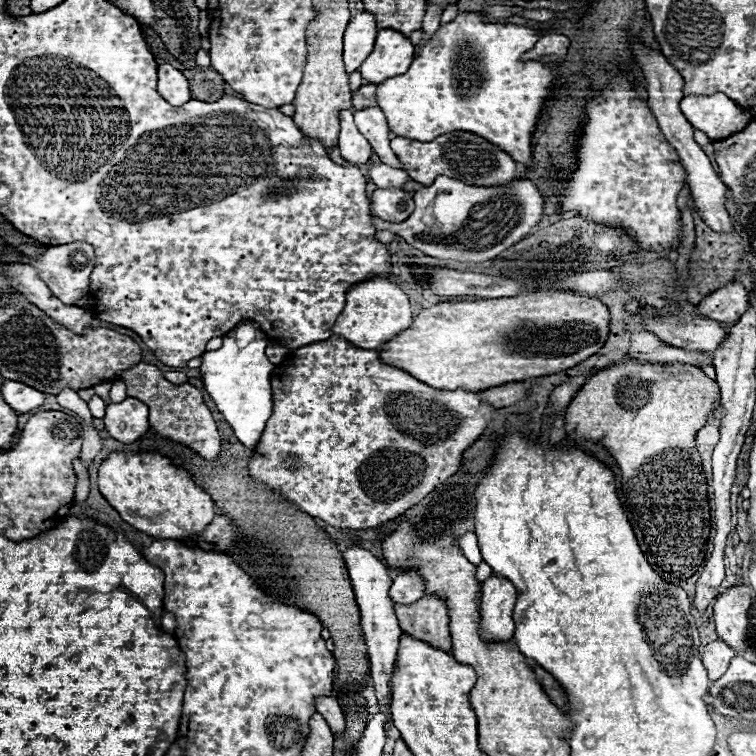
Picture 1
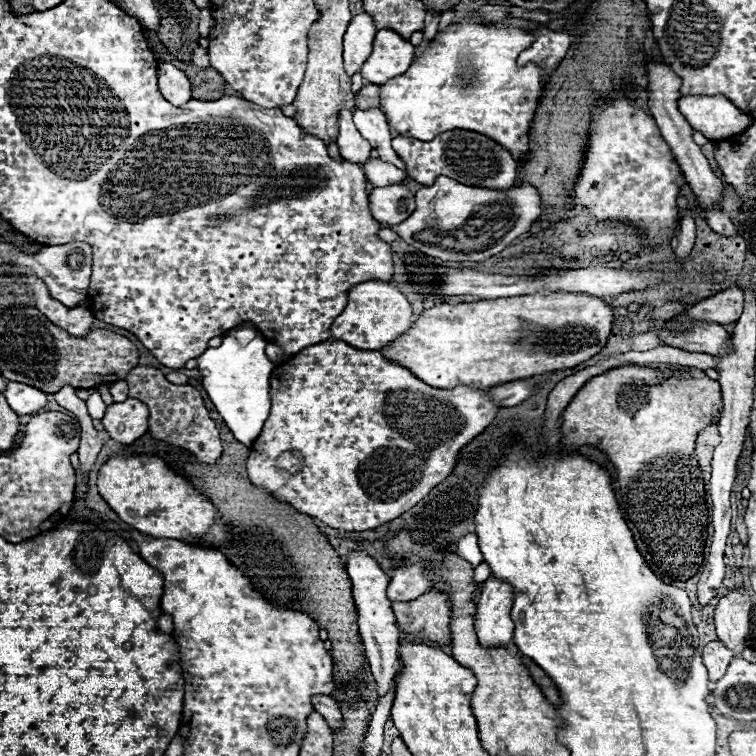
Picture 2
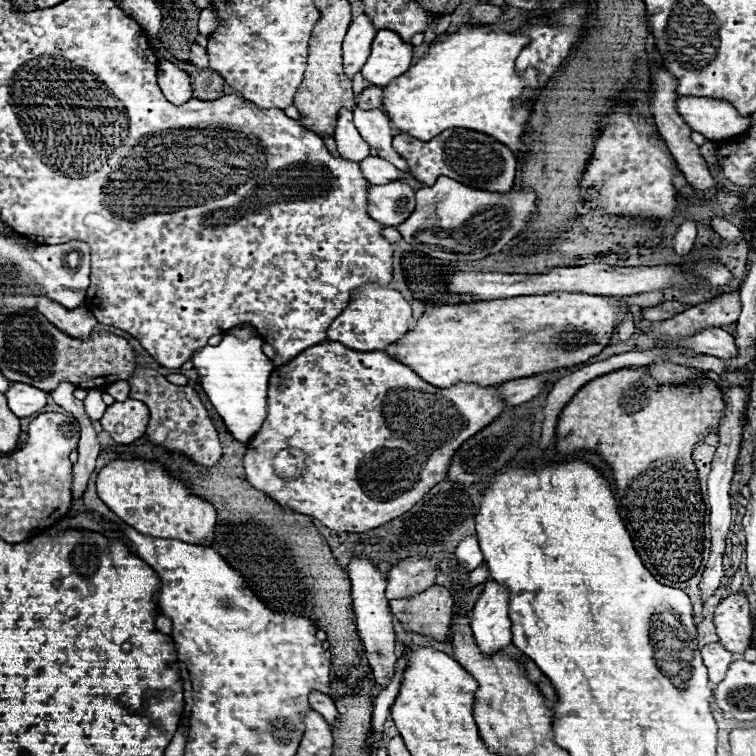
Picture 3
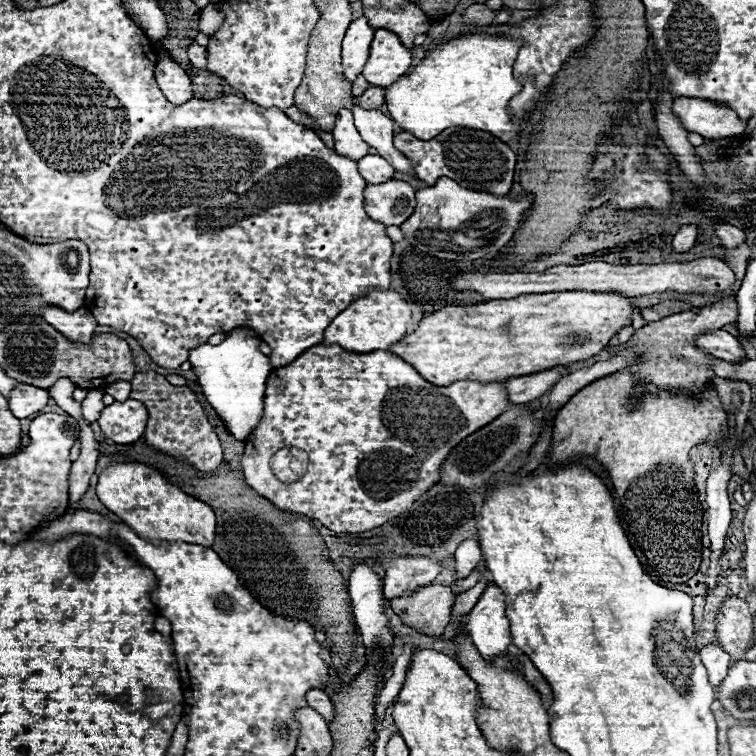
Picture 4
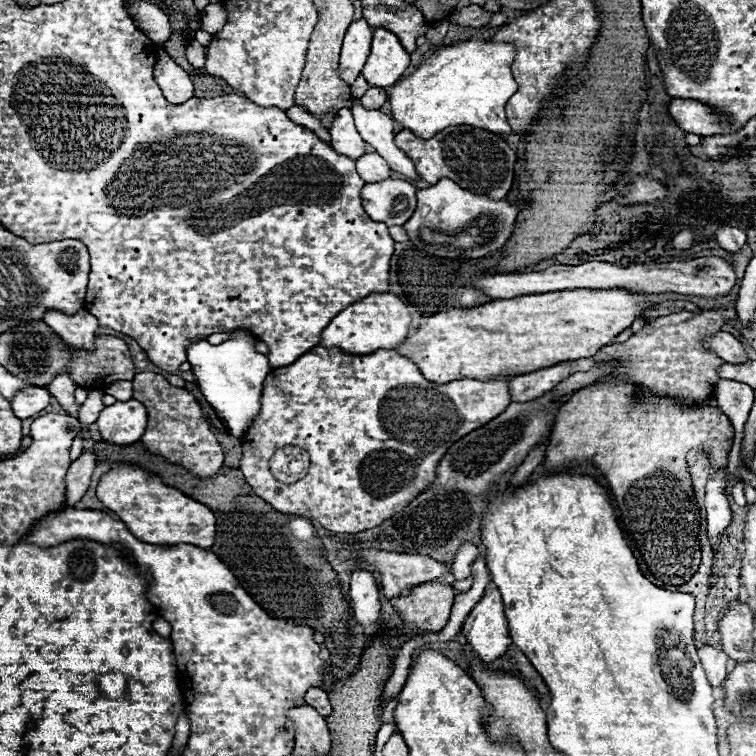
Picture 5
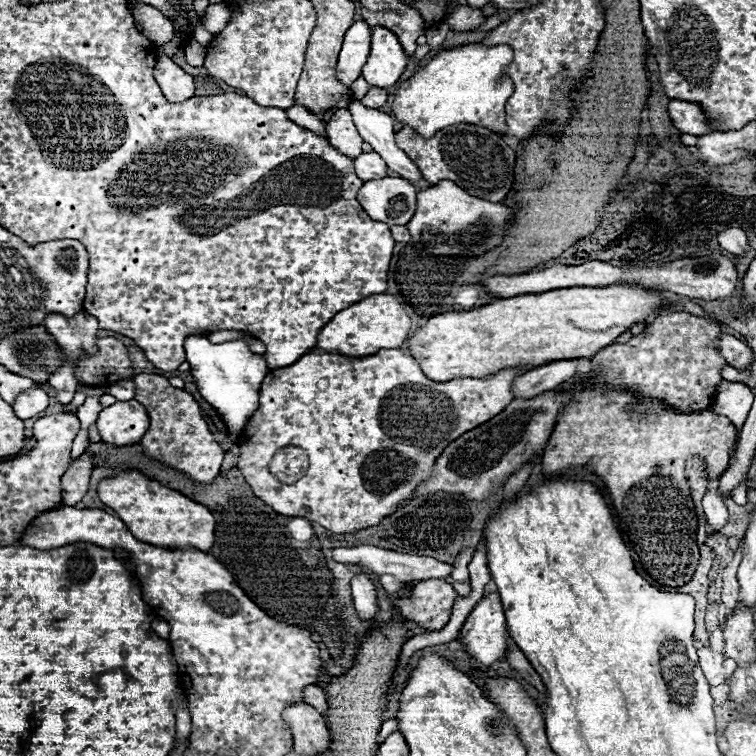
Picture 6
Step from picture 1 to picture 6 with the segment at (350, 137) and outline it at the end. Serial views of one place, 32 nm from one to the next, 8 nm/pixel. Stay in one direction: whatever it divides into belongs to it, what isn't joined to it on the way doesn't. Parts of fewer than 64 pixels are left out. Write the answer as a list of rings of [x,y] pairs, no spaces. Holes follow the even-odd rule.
[[[340,108],[338,112],[334,112],[330,122],[326,122],[326,134],[328,134],[328,140],[332,142],[332,146],[338,148],[342,154],[346,154],[350,158],[362,154],[364,140],[358,136],[352,116],[346,108]]]

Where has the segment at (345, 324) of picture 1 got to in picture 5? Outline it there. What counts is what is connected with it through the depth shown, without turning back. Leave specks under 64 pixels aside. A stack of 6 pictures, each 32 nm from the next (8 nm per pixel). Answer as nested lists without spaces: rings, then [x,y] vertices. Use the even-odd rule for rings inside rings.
[[[374,292],[372,296],[366,296],[330,320],[330,324],[322,330],[322,348],[340,348],[346,354],[372,354],[376,350],[390,350],[402,344],[406,340],[410,328],[410,312],[406,304],[390,292]]]

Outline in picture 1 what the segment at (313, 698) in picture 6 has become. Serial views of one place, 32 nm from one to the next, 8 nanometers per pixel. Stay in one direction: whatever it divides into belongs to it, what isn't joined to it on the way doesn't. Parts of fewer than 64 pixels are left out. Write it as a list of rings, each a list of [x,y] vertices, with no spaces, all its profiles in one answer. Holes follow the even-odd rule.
[[[318,696],[314,700],[314,706],[316,706],[316,712],[320,712],[326,718],[326,722],[330,724],[330,728],[332,728],[334,734],[342,734],[344,732],[344,728],[346,728],[344,714],[342,714],[340,704],[334,698],[330,698],[330,696]]]

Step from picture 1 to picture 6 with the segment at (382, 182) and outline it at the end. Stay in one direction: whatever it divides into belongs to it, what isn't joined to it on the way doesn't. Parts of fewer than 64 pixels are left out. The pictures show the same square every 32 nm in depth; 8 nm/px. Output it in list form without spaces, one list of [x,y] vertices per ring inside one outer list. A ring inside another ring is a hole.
[[[362,152],[358,158],[354,158],[354,170],[364,182],[378,180],[386,176],[386,162],[376,152]]]

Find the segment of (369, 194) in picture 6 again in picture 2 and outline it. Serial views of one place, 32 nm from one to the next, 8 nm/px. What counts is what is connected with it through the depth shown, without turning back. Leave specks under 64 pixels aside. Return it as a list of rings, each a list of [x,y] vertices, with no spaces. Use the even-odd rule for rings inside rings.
[[[404,184],[376,186],[370,196],[370,212],[374,220],[394,226],[414,212],[414,194]]]

